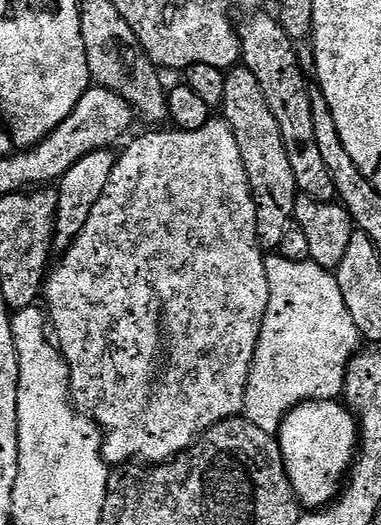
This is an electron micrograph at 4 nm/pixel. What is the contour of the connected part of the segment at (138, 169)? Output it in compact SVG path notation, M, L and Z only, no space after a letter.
M212 118L204 128L193 132L160 131L164 130L148 130L124 153L121 151L117 155L110 182L106 182L102 198L98 198L89 221L82 226L82 234L78 234L78 238L63 252L60 261L51 265L42 287L42 304L48 307L46 320L51 335L68 364L70 395L100 429L102 455L112 466L128 466L133 462L144 466L166 464L191 448L206 430L218 422L237 419L243 413L246 386L270 302L270 282L266 278L264 265L266 252L260 242L256 217L258 200L248 181L246 166L231 126L223 118Z

